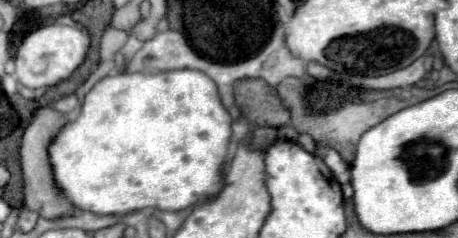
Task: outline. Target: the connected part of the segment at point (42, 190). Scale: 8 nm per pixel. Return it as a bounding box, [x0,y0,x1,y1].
[20,106,72,218]

